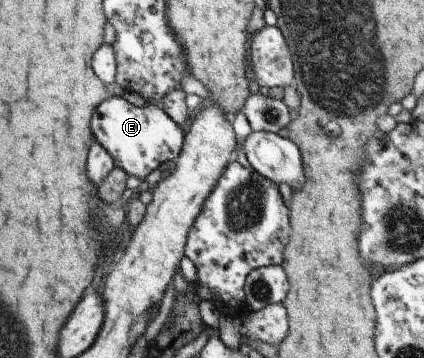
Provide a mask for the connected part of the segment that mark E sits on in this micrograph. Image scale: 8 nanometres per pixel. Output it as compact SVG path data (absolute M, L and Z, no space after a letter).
M107 97L95 107L91 115L91 133L99 145L111 157L112 165L122 168L127 175L134 175L144 181L145 176L161 163L177 158L184 133L162 110L153 104L134 107L122 97Z

